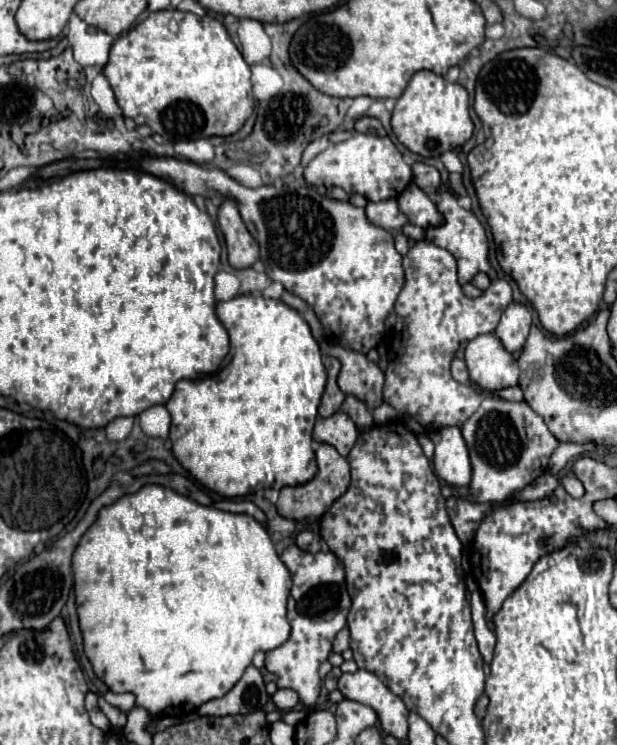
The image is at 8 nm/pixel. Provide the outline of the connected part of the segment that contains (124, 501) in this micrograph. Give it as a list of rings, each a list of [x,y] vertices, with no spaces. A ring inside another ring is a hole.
[[[146,484],[140,491],[124,495],[118,501],[114,501],[112,505],[100,509],[96,523],[82,535],[82,539],[74,551],[72,571],[74,571],[74,583],[76,583],[74,593],[76,593],[80,629],[82,629],[82,637],[84,637],[84,651],[94,667],[94,673],[98,675],[98,679],[102,679],[108,685],[110,691],[134,693],[136,705],[144,707],[152,715],[180,717],[190,711],[196,711],[202,703],[206,703],[210,699],[224,697],[240,681],[246,667],[252,663],[252,657],[256,651],[272,651],[272,649],[280,647],[284,641],[288,641],[288,637],[290,637],[290,623],[286,619],[286,599],[288,599],[288,593],[292,587],[292,575],[288,573],[286,565],[282,563],[268,531],[258,521],[254,521],[254,517],[250,517],[250,515],[236,515],[236,513],[222,511],[215,507],[200,505],[200,503],[192,501],[190,497],[180,495],[162,485]],[[256,573],[268,573],[268,579],[266,579],[266,575],[264,575],[264,579],[260,579]]]

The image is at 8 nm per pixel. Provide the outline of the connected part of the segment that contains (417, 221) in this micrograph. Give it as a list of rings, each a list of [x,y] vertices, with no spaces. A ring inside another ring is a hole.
[[[410,183],[408,189],[398,197],[398,205],[406,213],[406,217],[412,225],[418,225],[424,229],[444,225],[444,217],[438,211],[436,203],[432,203],[430,197],[414,183]]]

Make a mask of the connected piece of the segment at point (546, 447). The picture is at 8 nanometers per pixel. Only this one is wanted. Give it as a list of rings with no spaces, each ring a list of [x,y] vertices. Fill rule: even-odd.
[[[486,397],[478,411],[464,423],[462,435],[472,459],[470,491],[478,503],[508,501],[512,491],[526,487],[546,471],[550,455],[558,447],[544,419],[526,401],[494,401]],[[514,449],[520,449],[520,453],[514,453]]]

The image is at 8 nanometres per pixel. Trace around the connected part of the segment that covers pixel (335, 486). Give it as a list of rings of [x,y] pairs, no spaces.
[[[322,443],[315,452],[318,473],[312,481],[300,485],[300,487],[284,487],[280,491],[280,499],[276,501],[276,509],[282,517],[294,519],[294,521],[306,521],[312,523],[322,517],[322,513],[340,497],[346,493],[350,485],[350,465],[348,461],[332,447]]]

